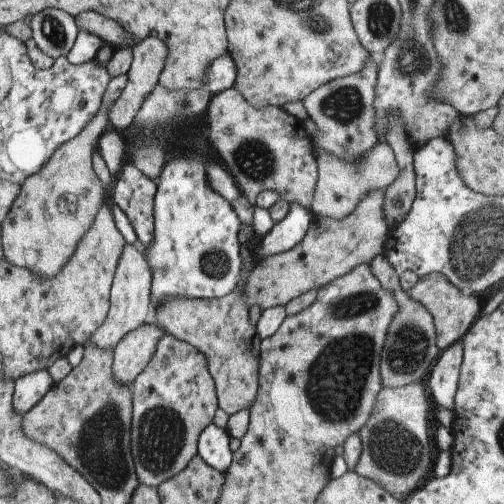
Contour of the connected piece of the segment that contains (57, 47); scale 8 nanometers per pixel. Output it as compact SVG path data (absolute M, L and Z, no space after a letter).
M58 8L38 12L30 20L30 28L36 46L54 59L68 55L80 30L74 16Z

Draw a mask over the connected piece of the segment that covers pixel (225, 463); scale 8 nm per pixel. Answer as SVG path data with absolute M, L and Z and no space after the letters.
M214 423L206 426L198 438L198 455L208 466L219 470L221 473L227 472L233 459L229 439L227 430L216 426Z

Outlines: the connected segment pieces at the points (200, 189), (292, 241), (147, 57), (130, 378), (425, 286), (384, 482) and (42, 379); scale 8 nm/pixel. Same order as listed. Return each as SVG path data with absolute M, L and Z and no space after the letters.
M177 154L164 164L157 180L154 196L154 238L143 250L144 258L152 268L150 317L164 304L164 298L219 299L230 294L239 283L243 269L242 244L237 236L241 220L231 204L214 192L206 178L205 163L191 154Z
M290 203L288 214L280 222L274 223L269 233L262 237L257 237L253 241L251 251L254 253L255 258L259 261L264 257L285 253L292 247L295 247L306 236L312 216L314 214L311 210L307 211L301 204Z
M154 34L145 37L140 43L137 43L136 46L130 49L132 50L134 60L132 60L132 66L127 74L126 87L124 88L124 92L120 94L118 100L108 108L108 120L112 122L112 126L117 131L122 133L126 133L134 118L136 118L136 114L138 114L144 98L150 96L152 90L159 85L158 78L160 78L160 72L162 72L162 68L166 64L166 58L168 58L166 44Z
M150 319L138 330L132 330L116 344L113 350L112 376L118 384L131 386L132 382L144 372L154 356L158 340L166 332L154 326Z
M430 273L425 277L420 277L418 282L408 291L408 294L415 301L424 305L433 316L437 345L441 351L446 350L451 344L464 336L471 325L478 319L481 312L477 294L465 296L442 273Z
M422 384L396 388L383 386L370 418L358 432L361 452L354 470L402 499L420 486L434 465L430 448L430 401Z
M47 369L20 376L15 381L14 398L12 398L14 412L23 416L28 410L32 410L54 383Z

